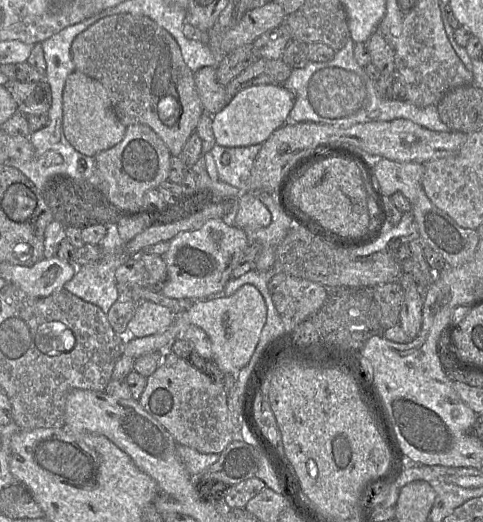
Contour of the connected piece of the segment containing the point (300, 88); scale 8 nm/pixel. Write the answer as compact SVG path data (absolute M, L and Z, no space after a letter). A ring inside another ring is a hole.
M350 38L342 49L336 51L332 60L309 61L303 68L292 69L290 76L282 84L294 95L294 105L285 124L311 121L349 127L356 123L407 119L432 131L452 131L441 121L436 105L420 108L405 100L380 97L375 83L356 62L354 46L355 42Z

